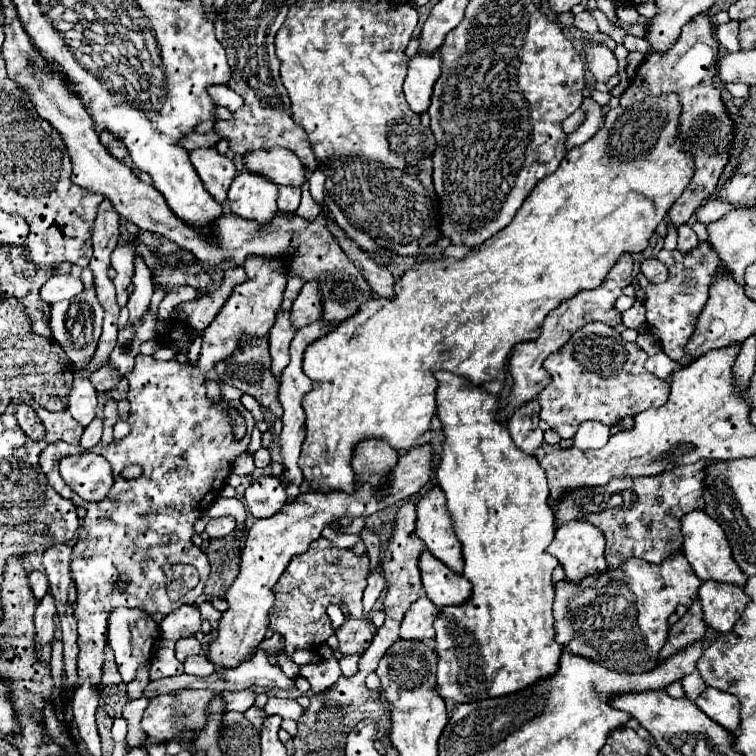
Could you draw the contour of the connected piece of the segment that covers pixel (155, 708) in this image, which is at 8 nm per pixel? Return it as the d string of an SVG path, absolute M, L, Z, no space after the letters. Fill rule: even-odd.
M182 689L150 699L140 727L160 743L170 741L180 729L200 729L204 725L204 707L214 693L206 689ZM184 713L184 715L176 715Z

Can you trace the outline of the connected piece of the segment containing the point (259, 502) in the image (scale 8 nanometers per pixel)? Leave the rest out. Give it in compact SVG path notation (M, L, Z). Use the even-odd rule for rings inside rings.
M262 475L248 485L248 489L244 493L244 499L246 499L248 511L256 519L264 519L264 517L270 517L270 515L278 513L284 507L286 491L284 491L278 477Z

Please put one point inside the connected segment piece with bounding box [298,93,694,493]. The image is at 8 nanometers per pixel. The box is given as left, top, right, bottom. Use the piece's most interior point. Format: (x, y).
(372, 378)

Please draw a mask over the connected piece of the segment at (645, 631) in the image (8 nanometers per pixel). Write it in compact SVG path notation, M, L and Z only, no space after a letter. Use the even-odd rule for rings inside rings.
M682 551L668 555L660 565L646 563L638 557L628 557L620 567L608 567L604 573L584 577L580 583L562 579L554 587L554 641L564 645L566 651L590 657L594 663L618 673L650 671L654 669L654 663L658 663L658 649L666 643L668 617L678 605L692 605L692 595L696 597L698 585L700 579Z

